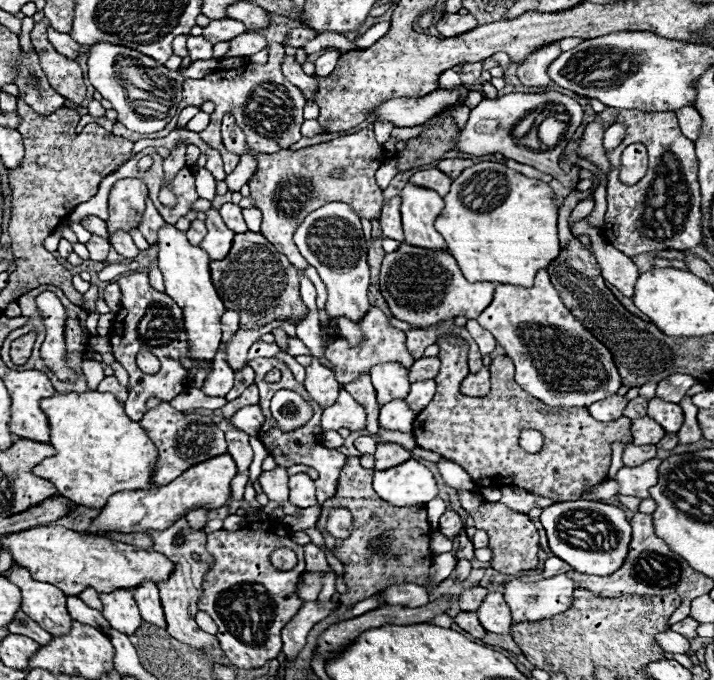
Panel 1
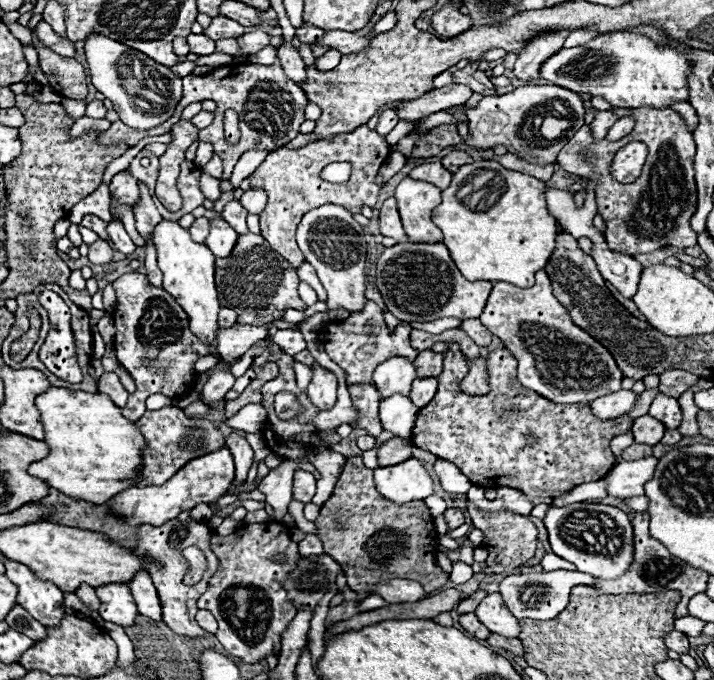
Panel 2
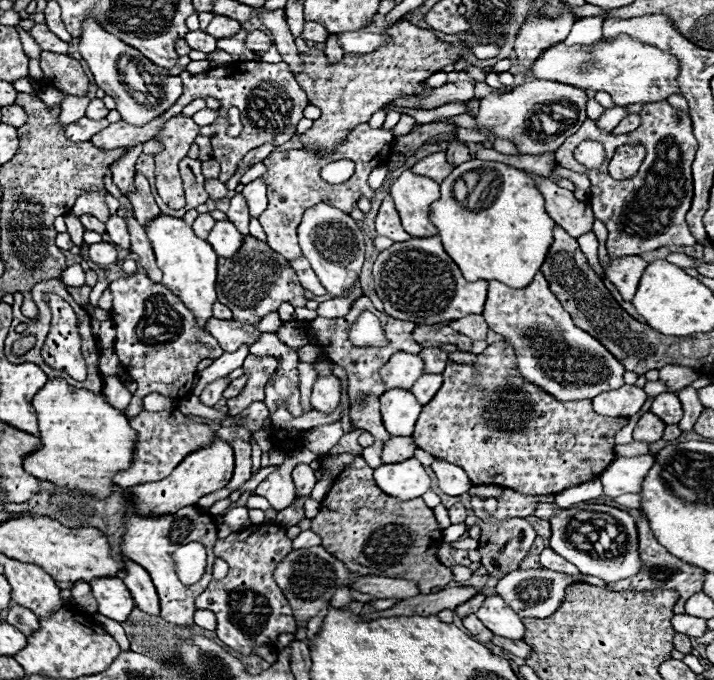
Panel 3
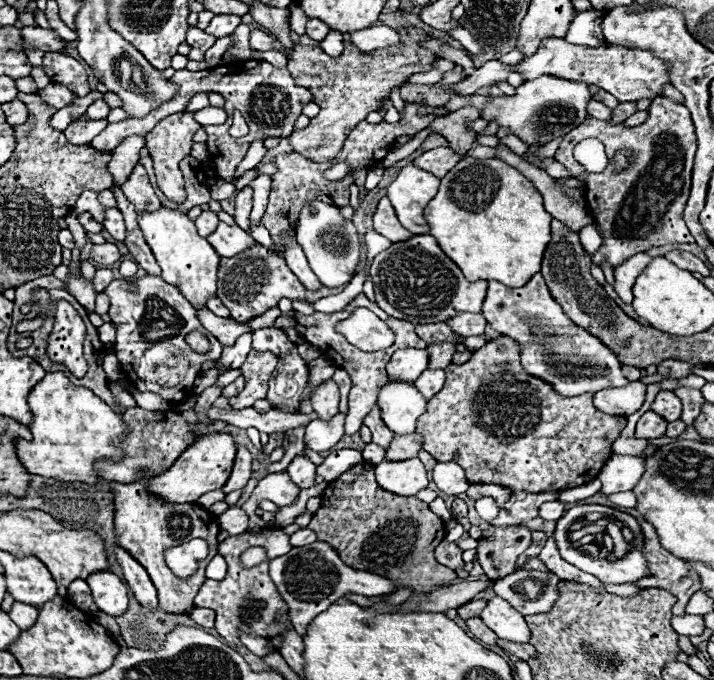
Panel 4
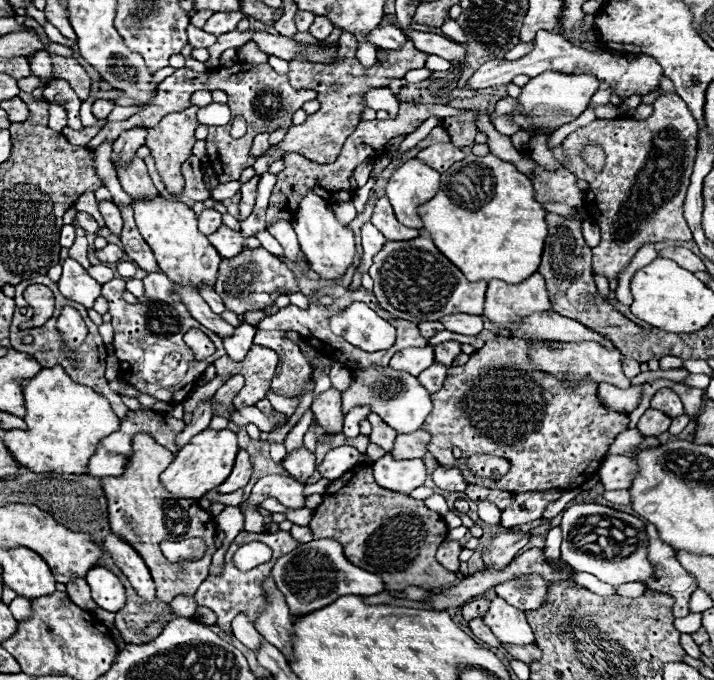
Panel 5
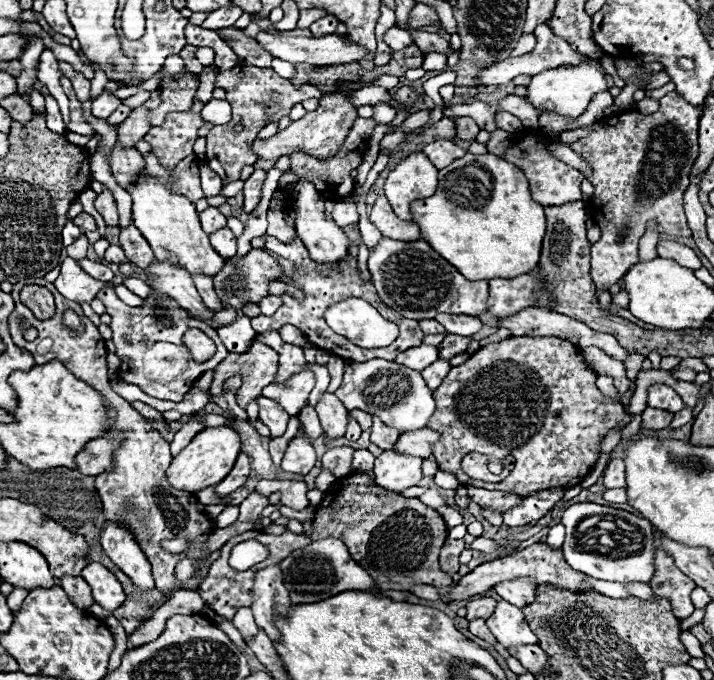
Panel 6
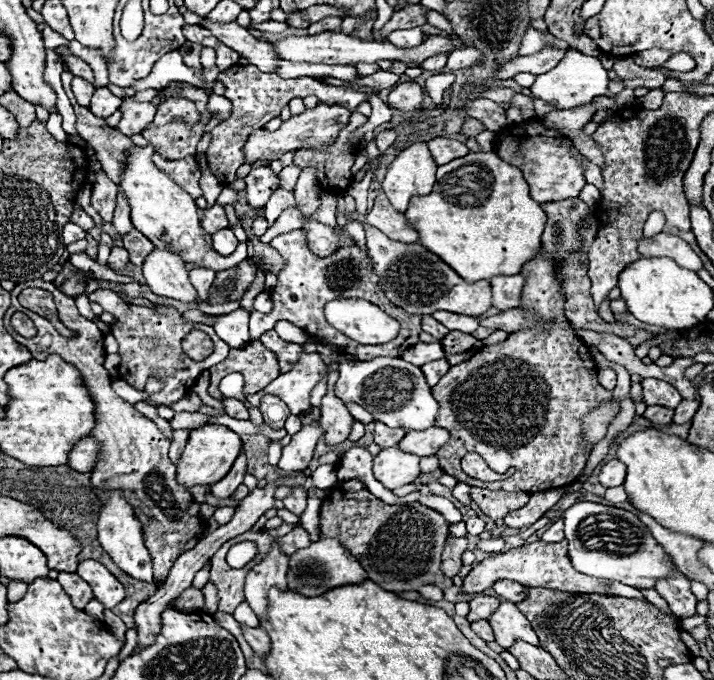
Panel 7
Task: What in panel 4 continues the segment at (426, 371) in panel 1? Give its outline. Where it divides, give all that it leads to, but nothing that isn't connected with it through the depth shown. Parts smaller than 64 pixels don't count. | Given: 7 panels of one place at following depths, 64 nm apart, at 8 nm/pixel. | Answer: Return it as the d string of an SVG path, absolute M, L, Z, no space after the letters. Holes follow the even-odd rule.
M432 344L426 348L430 364L428 368L446 368L452 364L452 354L454 354L454 344Z

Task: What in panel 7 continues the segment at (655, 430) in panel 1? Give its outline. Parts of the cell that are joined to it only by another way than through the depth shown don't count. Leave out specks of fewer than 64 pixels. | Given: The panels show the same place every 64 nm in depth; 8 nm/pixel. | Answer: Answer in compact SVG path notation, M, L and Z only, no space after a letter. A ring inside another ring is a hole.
M648 406L646 412L644 412L644 418L650 420L654 426L670 424L672 422L672 416L674 416L674 410L664 408L664 406Z

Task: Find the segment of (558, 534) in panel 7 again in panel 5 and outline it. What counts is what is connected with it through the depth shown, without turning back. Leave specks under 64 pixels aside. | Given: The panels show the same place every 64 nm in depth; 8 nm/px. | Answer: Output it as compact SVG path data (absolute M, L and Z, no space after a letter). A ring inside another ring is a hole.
M556 526L556 528L550 528L550 532L548 532L548 536L546 536L544 558L546 558L548 562L562 562L562 560L560 560L560 542L562 542L562 538L558 538L558 534L560 534L560 528Z

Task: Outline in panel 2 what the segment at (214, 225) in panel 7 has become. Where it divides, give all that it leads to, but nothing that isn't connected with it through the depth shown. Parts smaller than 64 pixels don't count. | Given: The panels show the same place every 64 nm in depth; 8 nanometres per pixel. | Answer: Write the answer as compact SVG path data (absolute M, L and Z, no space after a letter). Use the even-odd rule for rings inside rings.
M196 218L194 224L190 226L190 234L194 242L204 242L208 236L208 220L206 218Z

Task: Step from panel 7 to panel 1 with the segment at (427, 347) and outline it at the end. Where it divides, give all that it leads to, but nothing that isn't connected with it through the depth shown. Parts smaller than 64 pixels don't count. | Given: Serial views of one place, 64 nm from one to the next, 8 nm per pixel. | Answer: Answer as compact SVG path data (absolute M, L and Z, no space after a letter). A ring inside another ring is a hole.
M396 362L376 364L370 368L370 376L372 376L372 384L380 406L390 400L408 396L410 382L408 382L408 370L404 366Z

